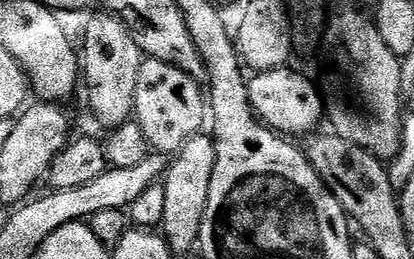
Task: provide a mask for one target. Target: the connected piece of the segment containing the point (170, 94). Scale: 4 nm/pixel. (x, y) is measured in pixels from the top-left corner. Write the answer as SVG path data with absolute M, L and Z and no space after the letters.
M145 57L138 68L138 84L134 91L134 121L146 132L153 151L165 156L175 155L195 134L206 126L206 94L201 83L176 66Z

